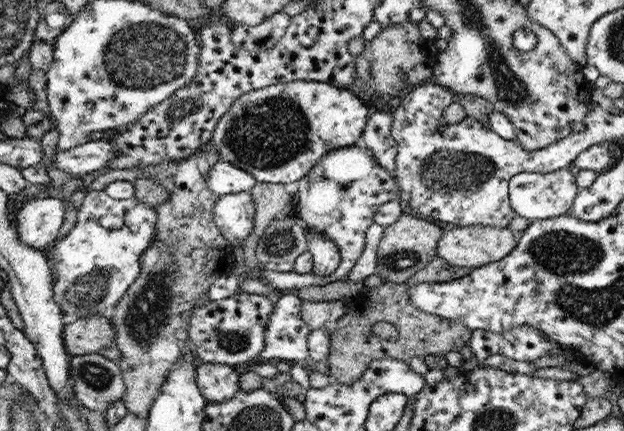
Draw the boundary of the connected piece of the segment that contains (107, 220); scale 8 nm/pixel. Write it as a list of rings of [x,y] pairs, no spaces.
[[[117,180],[105,190],[89,192],[80,207],[76,226],[54,247],[51,262],[59,275],[55,278],[55,298],[67,316],[78,314],[77,321],[111,314],[139,277],[141,256],[145,250],[153,247],[155,234],[158,233],[158,211],[146,203],[139,202],[134,198],[134,192],[135,185],[127,180]]]

